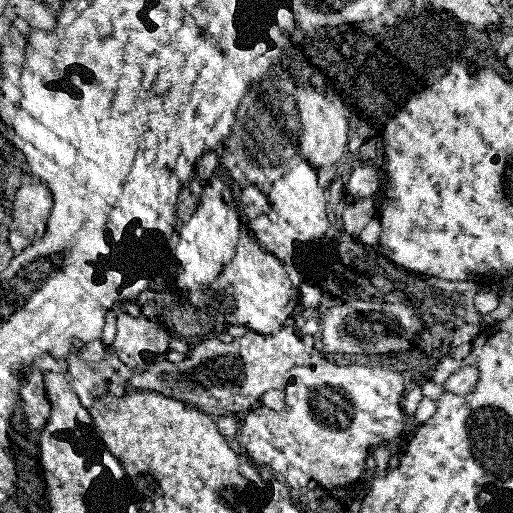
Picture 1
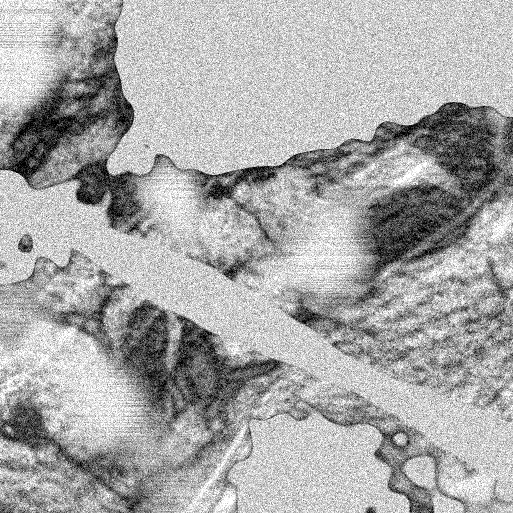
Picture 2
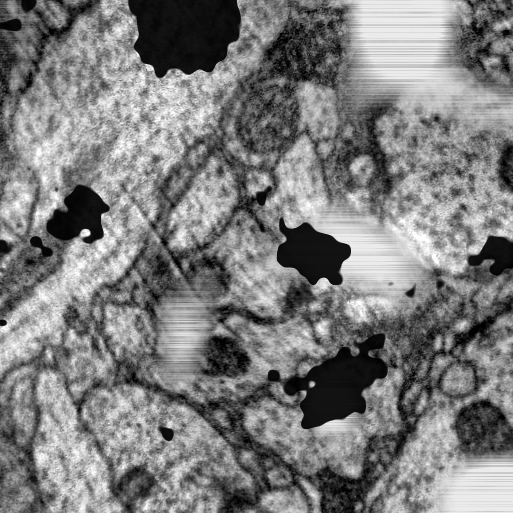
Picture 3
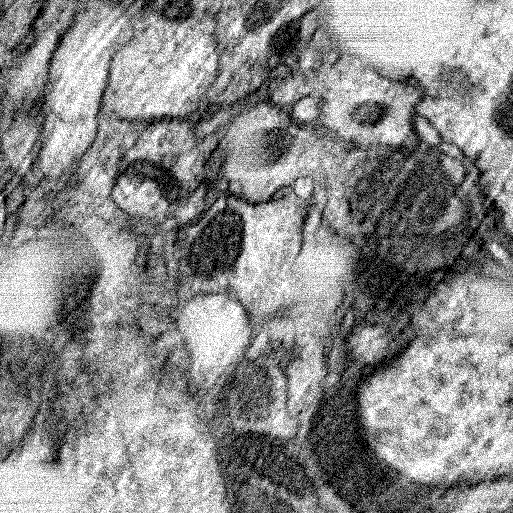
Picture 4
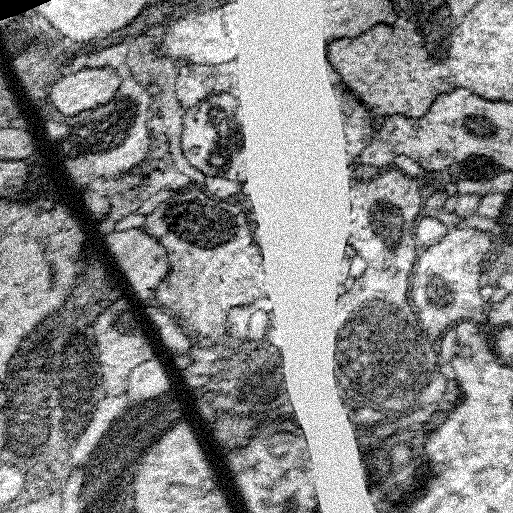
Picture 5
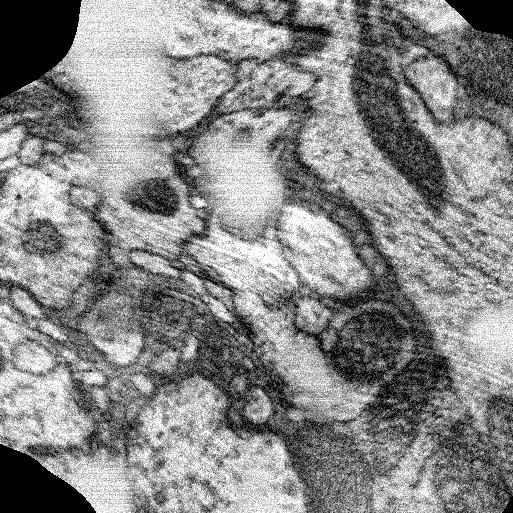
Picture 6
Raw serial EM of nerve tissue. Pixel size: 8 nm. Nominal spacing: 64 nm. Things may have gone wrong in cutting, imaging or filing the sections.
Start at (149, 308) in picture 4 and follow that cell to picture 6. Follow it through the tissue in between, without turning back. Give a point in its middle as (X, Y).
(346, 216)

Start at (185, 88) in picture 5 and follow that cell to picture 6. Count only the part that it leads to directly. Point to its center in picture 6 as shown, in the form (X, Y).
(266, 83)

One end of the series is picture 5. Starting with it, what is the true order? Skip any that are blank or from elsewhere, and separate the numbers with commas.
5, 4, 6, 3, 1, 2

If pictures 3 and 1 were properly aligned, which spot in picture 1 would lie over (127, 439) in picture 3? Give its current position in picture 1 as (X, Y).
(135, 442)

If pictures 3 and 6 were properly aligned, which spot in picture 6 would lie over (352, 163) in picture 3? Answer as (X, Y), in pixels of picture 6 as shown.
(272, 404)

